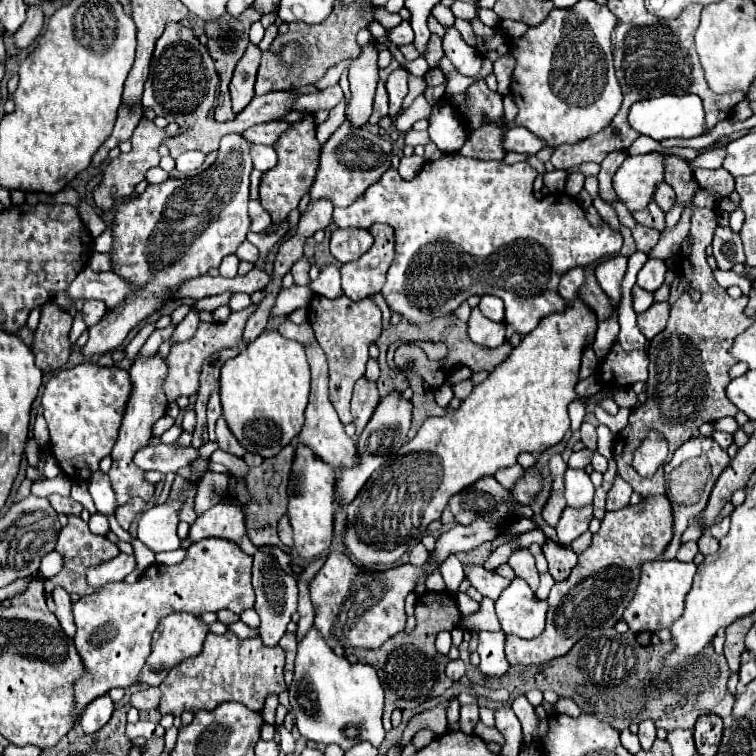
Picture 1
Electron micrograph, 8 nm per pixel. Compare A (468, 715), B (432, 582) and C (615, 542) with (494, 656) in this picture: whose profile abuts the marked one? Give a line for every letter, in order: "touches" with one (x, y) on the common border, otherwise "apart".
A: apart
B: apart
C: touches (504, 651)

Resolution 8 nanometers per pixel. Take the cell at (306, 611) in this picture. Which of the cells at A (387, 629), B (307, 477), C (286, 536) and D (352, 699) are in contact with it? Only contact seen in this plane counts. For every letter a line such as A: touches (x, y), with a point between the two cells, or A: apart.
A: touches (309, 591)
B: touches (317, 557)
C: apart
D: touches (305, 632)

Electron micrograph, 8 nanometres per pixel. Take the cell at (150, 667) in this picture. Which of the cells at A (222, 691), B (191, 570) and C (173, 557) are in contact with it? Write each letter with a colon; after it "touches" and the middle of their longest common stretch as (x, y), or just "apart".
A: touches (185, 659)
B: touches (154, 632)
C: apart

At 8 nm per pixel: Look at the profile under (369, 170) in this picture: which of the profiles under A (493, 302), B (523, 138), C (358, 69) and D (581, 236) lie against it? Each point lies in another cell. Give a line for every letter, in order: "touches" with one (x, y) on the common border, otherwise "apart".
A: apart
B: apart
C: touches (351, 125)
D: touches (365, 191)

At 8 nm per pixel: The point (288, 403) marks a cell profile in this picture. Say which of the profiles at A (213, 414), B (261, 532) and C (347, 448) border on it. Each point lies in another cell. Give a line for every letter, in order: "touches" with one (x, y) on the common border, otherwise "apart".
A: touches (220, 403)
B: touches (280, 451)
C: touches (309, 391)

